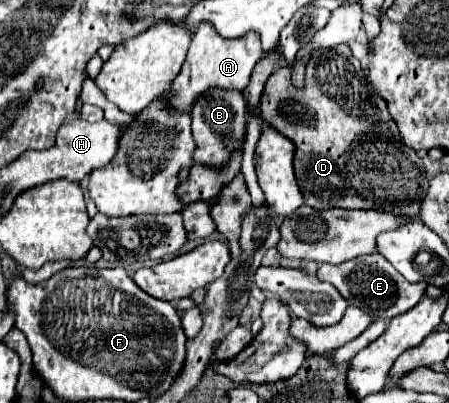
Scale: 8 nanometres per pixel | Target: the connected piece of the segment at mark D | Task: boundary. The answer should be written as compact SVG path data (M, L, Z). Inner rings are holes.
M349 46L331 48L331 52L311 56L307 62L303 88L295 88L291 84L291 64L279 66L265 84L259 110L265 124L271 124L277 132L289 136L289 140L295 144L293 166L305 204L313 208L377 208L407 218L419 216L419 204L429 186L423 162L415 150L405 148L405 144L399 140L399 130L387 110L385 100L375 94L375 88L371 88L361 62L351 54ZM359 150L367 154L367 158L361 162L365 168L353 166L353 160L359 162Z

